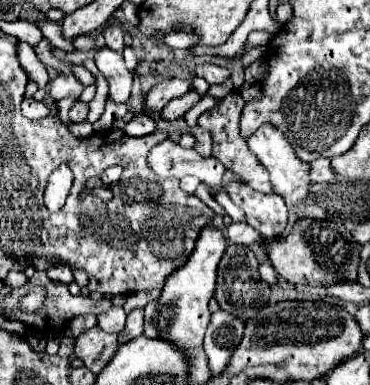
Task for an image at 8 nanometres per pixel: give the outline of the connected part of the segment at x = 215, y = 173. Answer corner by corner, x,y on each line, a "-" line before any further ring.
164,140
148,152
148,166
160,178
184,178
186,174
194,174
210,192
222,190
222,174
226,170
216,158
204,158
172,140

